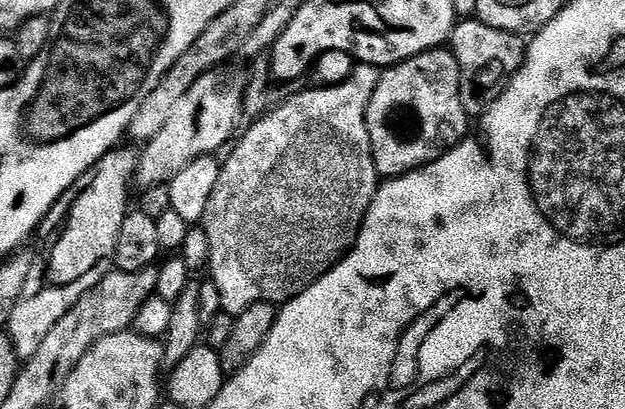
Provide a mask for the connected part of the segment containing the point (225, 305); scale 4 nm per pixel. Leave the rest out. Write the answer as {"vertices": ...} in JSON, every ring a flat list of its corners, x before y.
{"vertices":[[354,64,351,75,343,83,308,87,301,94,286,98,276,109,254,120,252,122,254,125,245,134,242,132,236,138,231,157,227,158,221,166,219,183,215,183,215,191,211,191,211,203,207,203,203,222,207,239,211,239,211,255,207,273,215,283,215,287,219,287,219,299,224,312,236,315,247,311,251,303,260,301,284,303,293,297,298,297,308,285,314,285,325,272,336,267,357,242,357,236,361,234,361,225,365,222,367,211,379,188,379,174,371,151,371,135,367,135,367,107,371,103,371,95,375,95,375,87,379,83,381,74,382,70,378,66]]}

